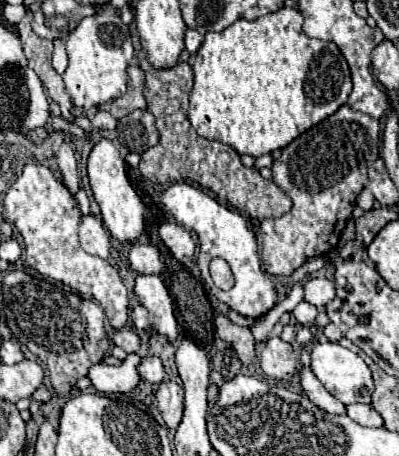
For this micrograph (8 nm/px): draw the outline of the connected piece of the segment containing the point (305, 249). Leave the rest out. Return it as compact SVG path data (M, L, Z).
M349 105L339 107L333 115L323 119L321 123L313 125L309 131L301 133L295 141L291 141L279 159L273 161L273 181L291 197L293 209L279 217L279 219L261 219L261 233L263 233L263 267L269 275L285 277L299 269L305 261L327 255L337 249L337 243L345 231L347 221L357 205L357 195L365 185L367 179L367 159L369 163L379 157L379 121L353 111Z

